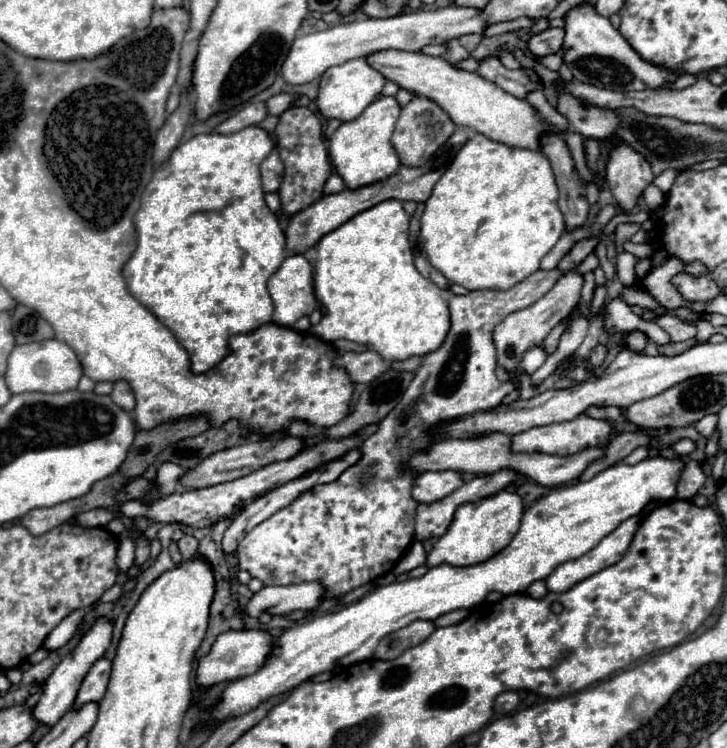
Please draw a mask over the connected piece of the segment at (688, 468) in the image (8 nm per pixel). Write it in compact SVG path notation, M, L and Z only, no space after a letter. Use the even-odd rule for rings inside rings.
M683 457L683 461L685 461L685 471L683 471L679 485L677 485L677 499L693 497L705 483L705 473L703 473L701 463L691 461L689 457Z

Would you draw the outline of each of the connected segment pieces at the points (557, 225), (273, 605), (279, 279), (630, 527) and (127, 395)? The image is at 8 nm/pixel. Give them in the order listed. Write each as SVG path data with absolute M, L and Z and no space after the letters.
M475 135L469 139L445 175L437 181L421 215L421 247L429 263L439 269L449 283L475 289L511 289L539 269L541 259L553 249L565 231L563 215L557 207L557 185L551 163L541 151L509 147Z
M319 581L287 585L287 587L263 587L255 593L245 609L247 615L259 617L261 613L289 615L293 611L315 611L325 595L325 587Z
M303 255L287 257L271 275L267 289L275 305L273 323L277 325L293 327L299 317L311 315L317 309L313 293L313 267Z
M629 517L613 533L603 537L603 541L597 547L593 547L591 551L587 551L583 557L559 565L547 577L547 581L545 581L547 589L555 591L555 593L563 593L571 585L595 575L597 571L615 565L627 553L637 529L639 529L639 517Z
M117 381L115 389L111 393L111 399L115 401L115 405L119 405L121 409L133 411L135 409L135 395L131 391L131 387L125 381Z

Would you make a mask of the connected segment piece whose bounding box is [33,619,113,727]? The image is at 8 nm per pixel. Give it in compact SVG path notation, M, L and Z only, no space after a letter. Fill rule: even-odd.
M97 619L97 621L91 625L91 629L83 635L83 639L79 641L79 645L77 645L69 655L65 655L63 661L55 667L55 671L53 671L51 677L47 679L47 683L45 683L45 687L43 687L43 693L41 693L41 697L39 697L39 701L37 701L35 709L33 709L33 719L35 719L39 725L53 727L53 725L59 721L59 717L63 717L63 713L67 713L67 711L73 707L83 677L87 675L89 667L91 667L99 657L105 655L109 643L111 643L111 631L113 631L113 625L111 625L109 619Z

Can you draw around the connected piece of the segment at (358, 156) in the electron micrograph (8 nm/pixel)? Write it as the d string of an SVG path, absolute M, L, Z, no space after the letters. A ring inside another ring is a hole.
M379 97L357 119L341 123L341 127L331 135L329 159L349 189L381 181L399 169L401 163L391 145L391 133L399 119L399 111L401 107L395 97Z

